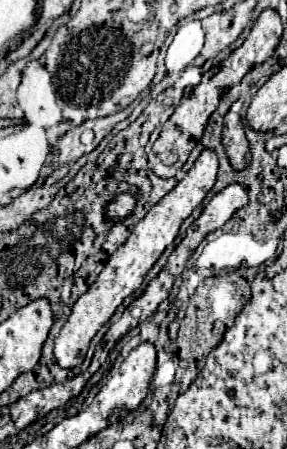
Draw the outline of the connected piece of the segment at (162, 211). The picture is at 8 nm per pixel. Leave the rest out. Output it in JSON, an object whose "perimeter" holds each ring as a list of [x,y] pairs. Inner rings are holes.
{"perimeter":[[[202,151],[200,157],[194,161],[194,165],[190,167],[190,171],[184,175],[182,181],[178,181],[178,185],[166,193],[148,213],[146,217],[134,227],[134,231],[130,233],[130,237],[126,239],[124,245],[120,245],[106,261],[102,273],[98,275],[98,279],[90,285],[90,289],[72,305],[72,313],[68,317],[68,321],[64,323],[60,335],[56,337],[54,343],[54,359],[62,369],[74,369],[78,365],[82,365],[88,345],[92,341],[92,337],[98,333],[98,329],[114,315],[116,307],[130,295],[134,293],[146,273],[152,269],[152,265],[158,261],[158,257],[164,253],[164,249],[168,245],[174,243],[178,229],[182,225],[182,221],[204,201],[206,193],[212,189],[214,181],[216,181],[216,171],[218,171],[218,157],[212,151]]]}

